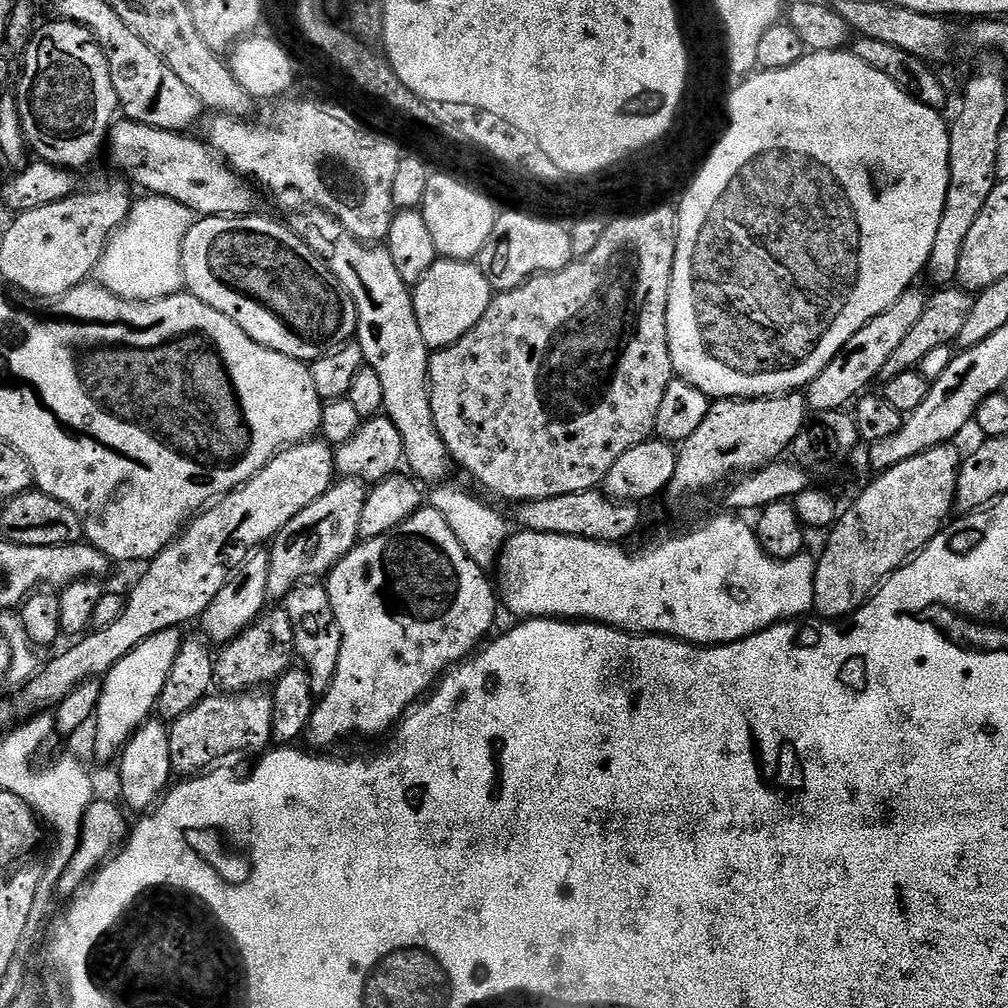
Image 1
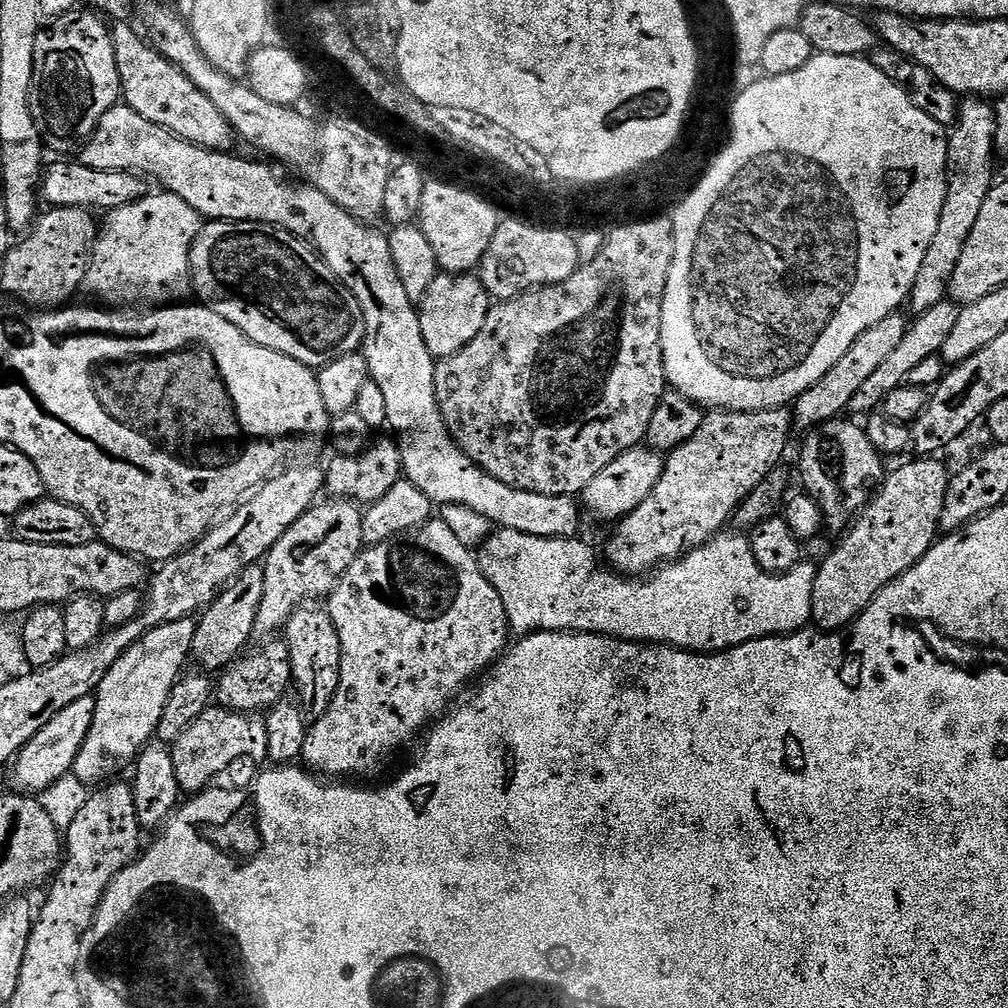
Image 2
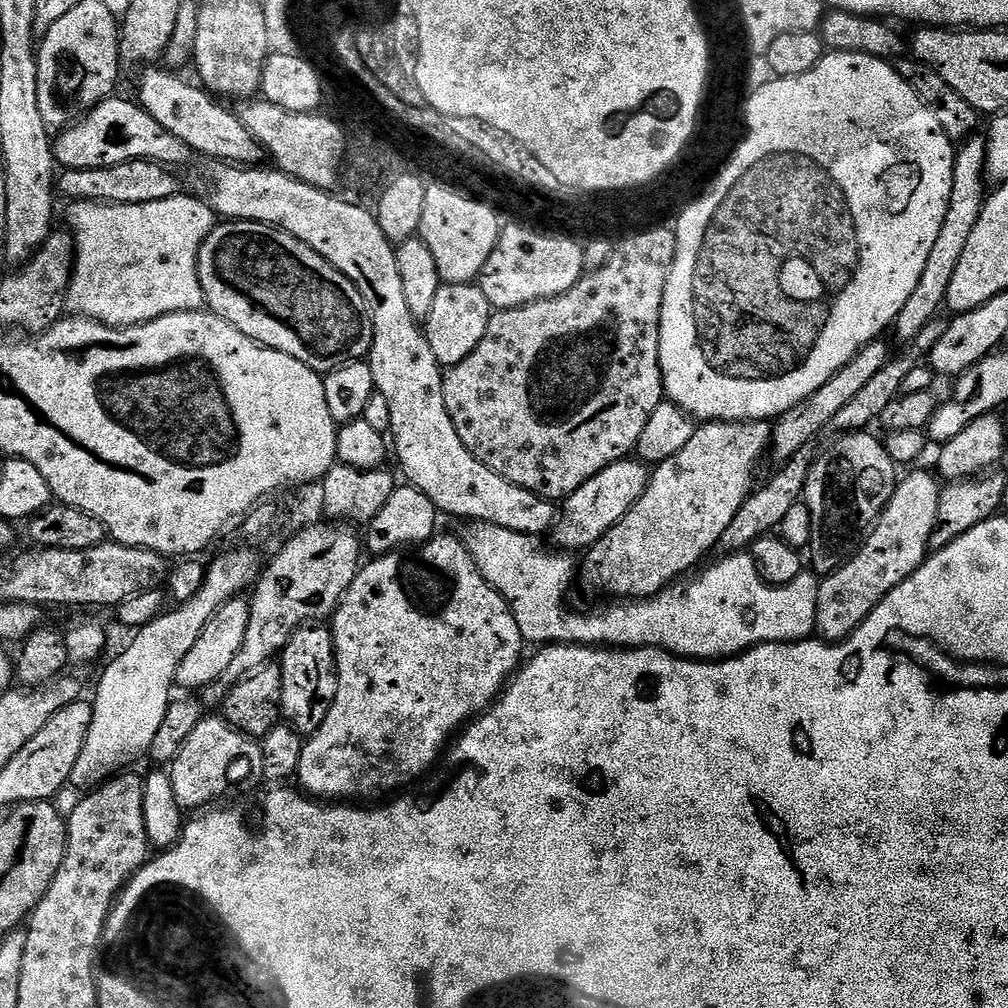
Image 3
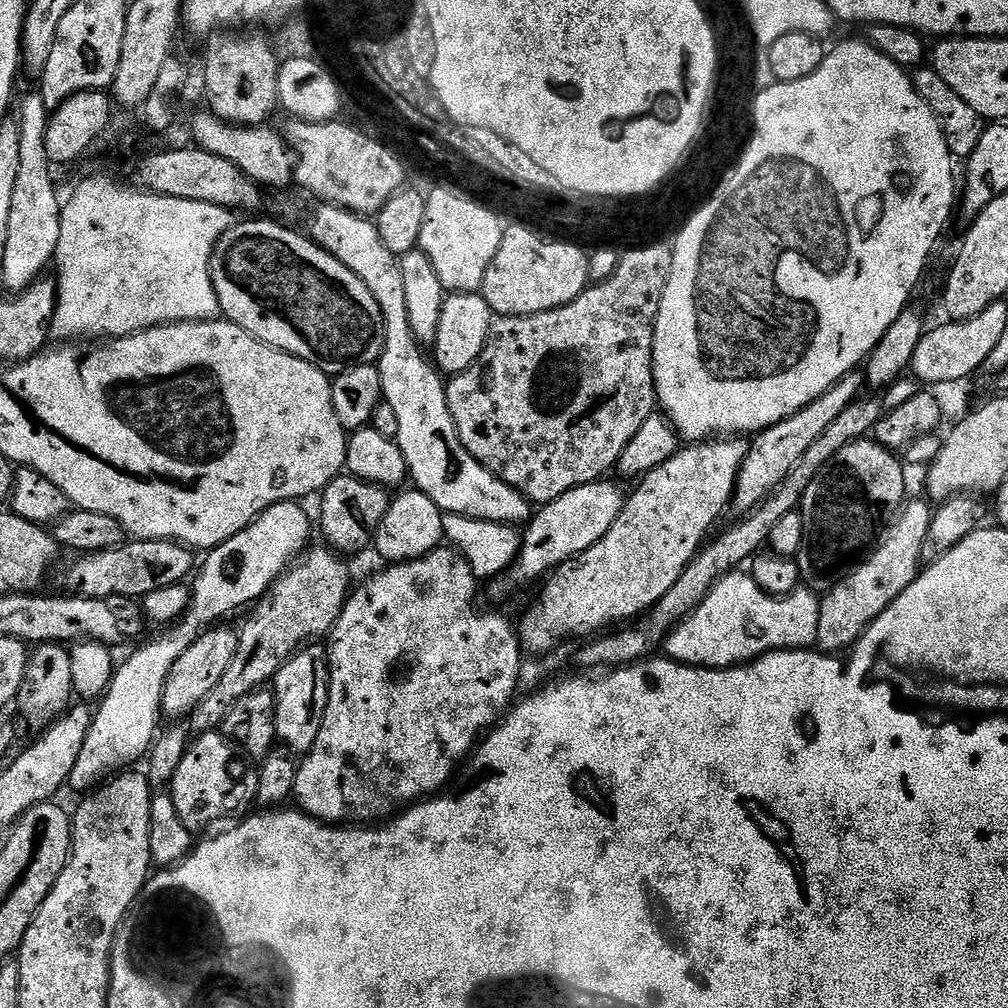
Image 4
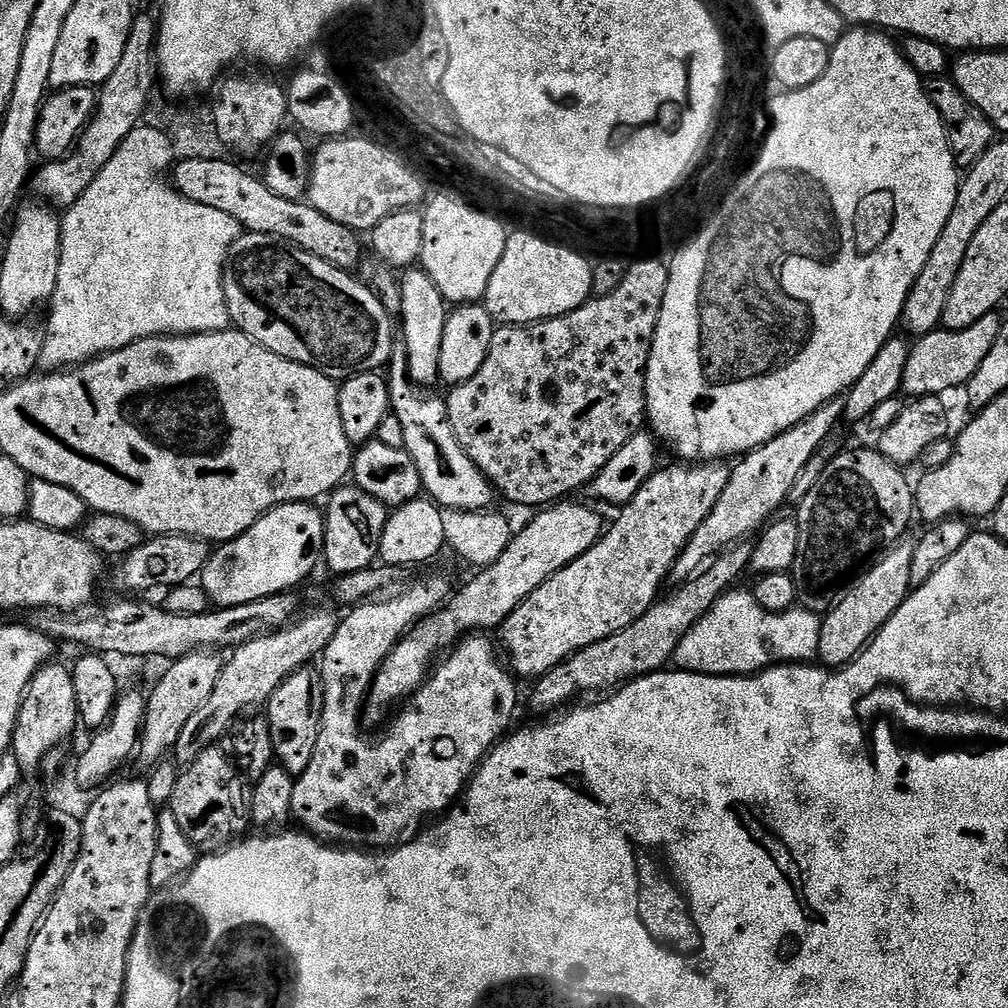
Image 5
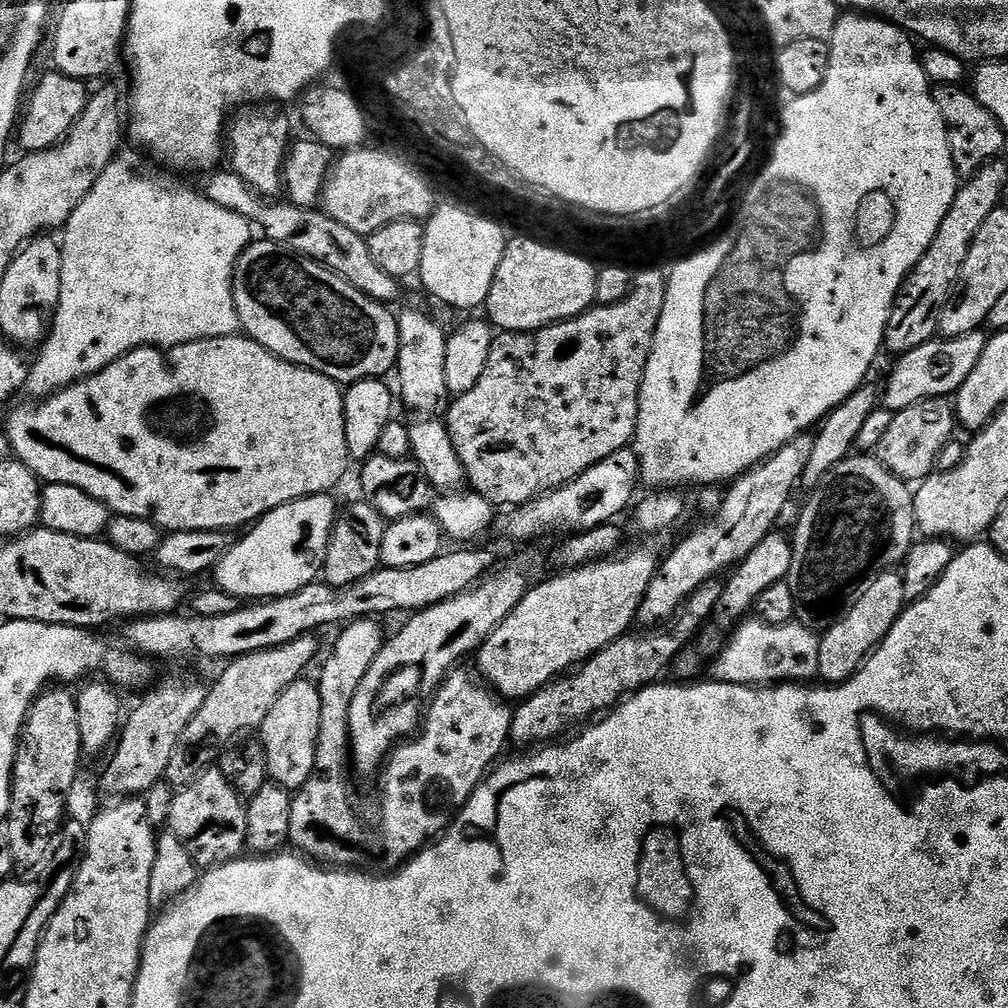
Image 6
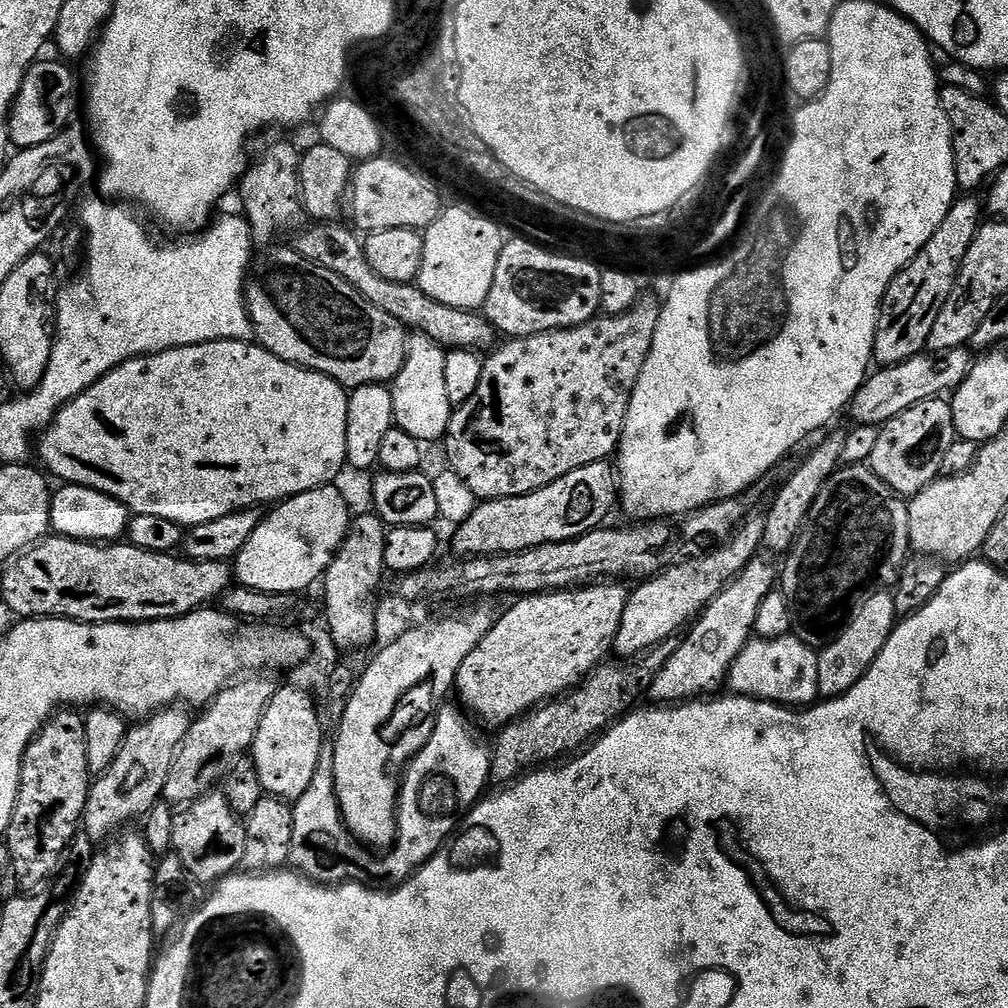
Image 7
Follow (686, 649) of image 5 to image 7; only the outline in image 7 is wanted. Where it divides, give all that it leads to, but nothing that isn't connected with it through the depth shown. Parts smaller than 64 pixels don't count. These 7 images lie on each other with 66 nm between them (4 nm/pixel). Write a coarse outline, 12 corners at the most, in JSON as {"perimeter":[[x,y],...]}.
{"perimeter":[[795,634],[753,638],[729,693],[797,710],[817,703],[818,652]]}

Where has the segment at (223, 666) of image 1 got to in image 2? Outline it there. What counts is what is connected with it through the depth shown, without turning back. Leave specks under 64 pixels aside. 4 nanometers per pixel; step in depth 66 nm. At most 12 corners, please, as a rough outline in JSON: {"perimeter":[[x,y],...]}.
{"perimeter":[[268,638],[215,677],[214,700],[264,714],[292,688],[287,639]]}

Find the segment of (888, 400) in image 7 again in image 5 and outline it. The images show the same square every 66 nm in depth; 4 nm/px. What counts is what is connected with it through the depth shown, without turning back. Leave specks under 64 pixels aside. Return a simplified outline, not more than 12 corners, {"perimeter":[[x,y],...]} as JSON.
{"perimeter":[[996,312],[912,344],[903,395],[967,385],[997,340]]}

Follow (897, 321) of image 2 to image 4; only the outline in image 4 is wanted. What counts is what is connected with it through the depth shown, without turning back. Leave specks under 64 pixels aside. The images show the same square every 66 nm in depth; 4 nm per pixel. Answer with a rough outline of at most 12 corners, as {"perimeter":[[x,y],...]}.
{"perimeter":[[846,374],[751,437],[731,511],[755,510],[866,388]]}

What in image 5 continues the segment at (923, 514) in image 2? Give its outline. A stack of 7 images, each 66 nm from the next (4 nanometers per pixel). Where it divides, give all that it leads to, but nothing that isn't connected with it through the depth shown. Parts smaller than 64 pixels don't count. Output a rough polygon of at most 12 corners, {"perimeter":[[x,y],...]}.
{"perimeter":[[912,544],[823,613],[818,660],[845,668],[906,602]]}

